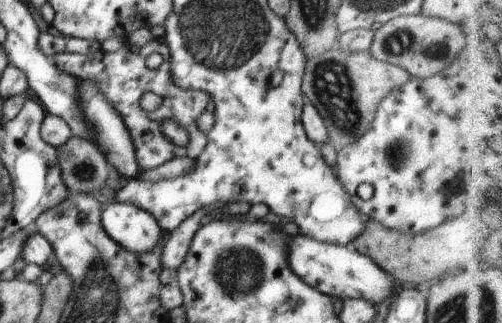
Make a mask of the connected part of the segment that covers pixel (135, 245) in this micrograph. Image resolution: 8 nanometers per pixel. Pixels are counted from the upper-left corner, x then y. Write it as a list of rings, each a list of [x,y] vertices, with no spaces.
[[[106,202],[101,220],[111,240],[132,253],[149,252],[163,238],[153,215],[129,203]]]

